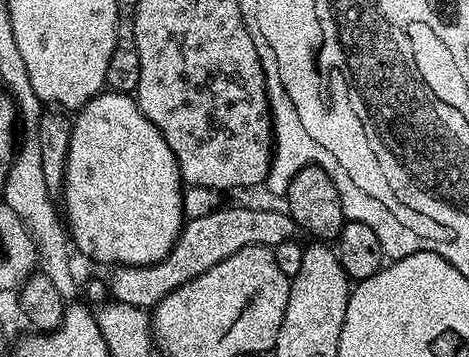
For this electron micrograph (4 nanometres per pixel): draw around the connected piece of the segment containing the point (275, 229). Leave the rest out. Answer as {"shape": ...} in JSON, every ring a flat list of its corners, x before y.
{"shape":[[249,206,217,207,202,218,184,223,172,250,159,263,133,267,130,264,116,265,108,279,110,295,114,301,136,308,156,307,171,290,185,285,191,278,205,273,211,266,217,265,223,258,246,248,249,245,273,247,279,242,294,239,298,226,286,211,269,208,251,208]]}

